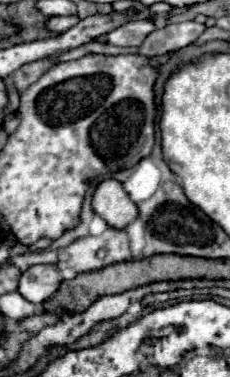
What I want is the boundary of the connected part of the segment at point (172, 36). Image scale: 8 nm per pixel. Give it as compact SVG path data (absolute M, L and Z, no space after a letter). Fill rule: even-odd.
M182 22L182 24L166 24L162 30L154 30L144 44L140 46L140 54L144 56L160 56L178 48L192 44L202 32L204 24L198 22Z

